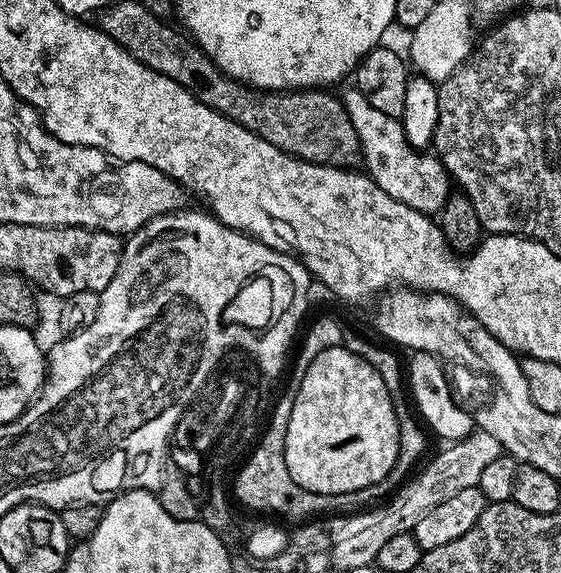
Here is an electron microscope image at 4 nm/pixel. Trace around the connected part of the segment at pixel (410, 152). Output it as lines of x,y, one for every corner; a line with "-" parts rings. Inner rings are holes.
352,85
342,95
344,109
350,117
350,125
354,125
354,133
358,133
363,170
390,197
402,201
402,205
410,205
410,209
418,209
423,215
435,216
444,206
450,194
450,176
444,164
432,153
421,153
406,141
406,133
401,120
386,117
366,101
360,88

